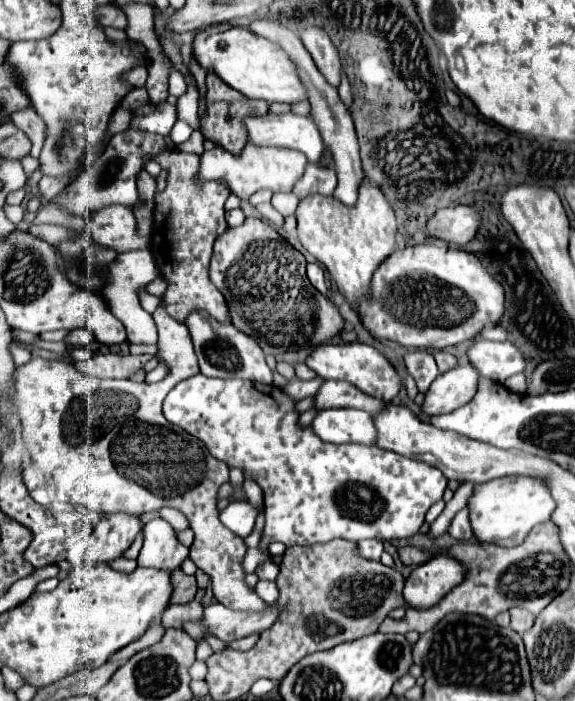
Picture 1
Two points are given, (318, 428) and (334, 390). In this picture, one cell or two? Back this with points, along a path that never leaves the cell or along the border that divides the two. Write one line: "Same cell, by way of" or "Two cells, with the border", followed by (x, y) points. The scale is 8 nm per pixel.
Two cells, with the border (321, 410), (330, 408), (351, 408), (366, 411), (367, 413), (370, 413), (372, 416)

